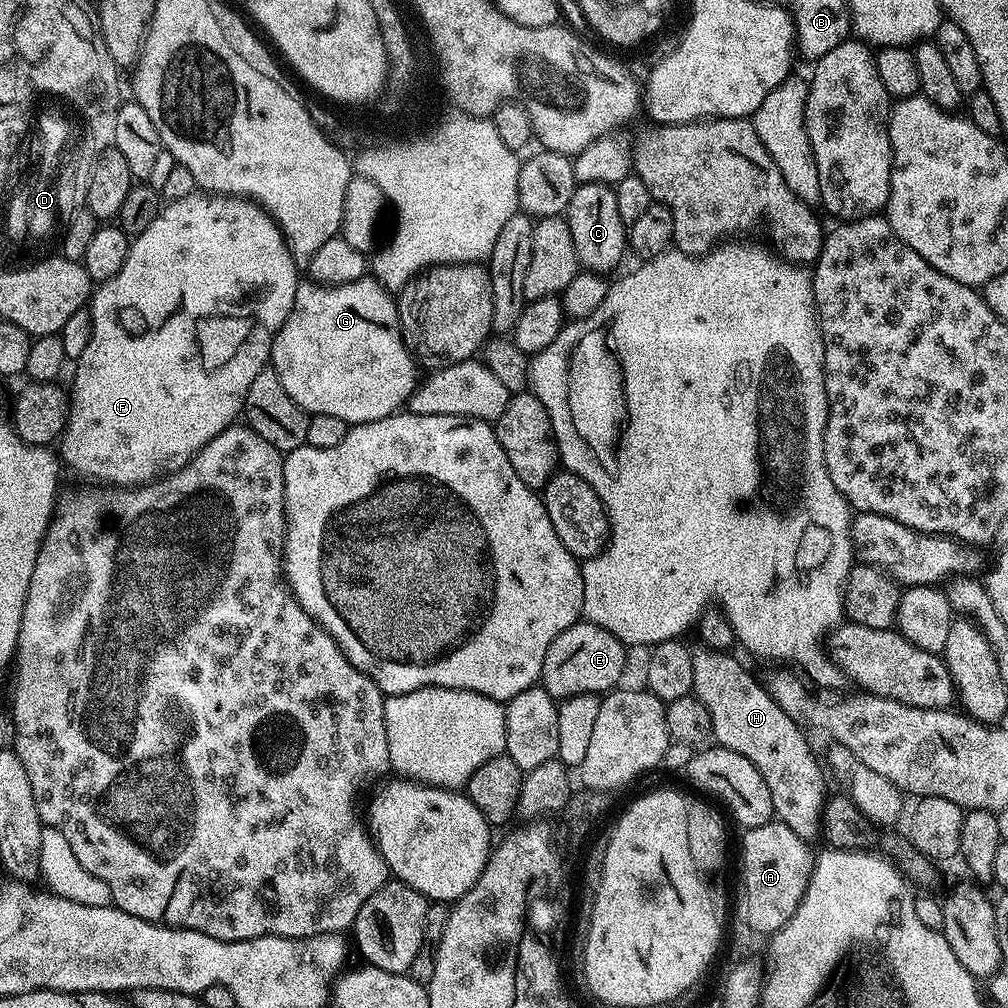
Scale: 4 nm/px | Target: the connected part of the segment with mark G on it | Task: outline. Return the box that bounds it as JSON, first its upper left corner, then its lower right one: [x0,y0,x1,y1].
[270,274,418,426]

